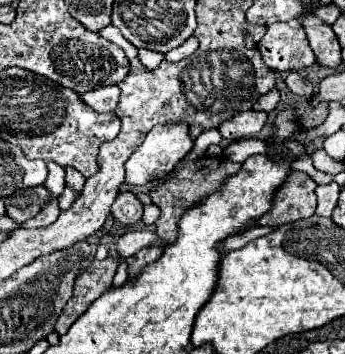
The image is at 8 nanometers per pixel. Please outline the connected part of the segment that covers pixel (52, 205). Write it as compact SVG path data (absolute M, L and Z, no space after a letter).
M50 199L44 207L42 207L42 211L34 217L34 219L30 219L30 221L26 221L26 223L22 223L20 227L22 229L32 229L32 227L44 227L44 225L52 225L56 219L58 219L58 215L60 215L60 209L58 209L58 201L56 199Z

